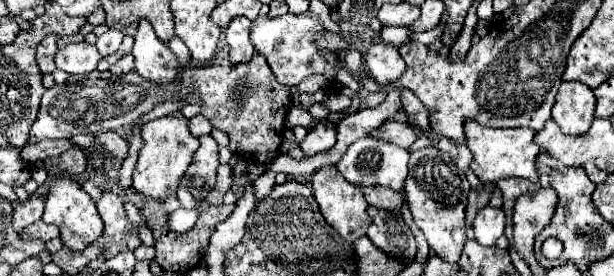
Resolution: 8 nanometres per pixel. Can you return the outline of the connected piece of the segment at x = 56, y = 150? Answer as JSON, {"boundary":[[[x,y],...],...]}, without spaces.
{"boundary":[[[27,140],[27,146],[21,150],[25,162],[33,164],[49,156],[59,156],[71,148],[71,140]]]}

